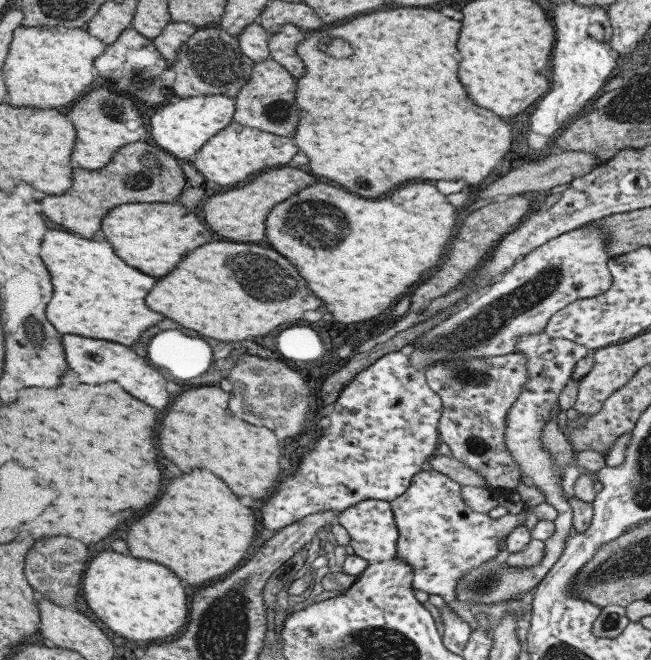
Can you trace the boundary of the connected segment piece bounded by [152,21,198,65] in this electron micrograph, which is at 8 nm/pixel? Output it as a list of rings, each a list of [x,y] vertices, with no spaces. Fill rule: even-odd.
[[[170,21],[159,34],[158,37],[153,38],[156,50],[165,57],[167,62],[171,65],[176,62],[177,52],[183,45],[196,32],[198,28],[192,23]]]

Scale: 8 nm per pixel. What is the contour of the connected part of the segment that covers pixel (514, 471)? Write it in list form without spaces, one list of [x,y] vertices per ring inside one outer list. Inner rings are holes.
[[[513,353],[438,361],[425,370],[425,377],[443,402],[438,425],[440,442],[448,444],[456,460],[479,472],[494,489],[514,491],[522,482],[521,468],[506,446],[506,417],[529,379],[526,356]]]

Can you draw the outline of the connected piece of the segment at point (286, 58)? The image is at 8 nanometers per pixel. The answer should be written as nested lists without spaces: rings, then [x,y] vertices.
[[[285,24],[275,33],[270,33],[268,39],[270,58],[296,78],[300,78],[304,74],[304,64],[297,55],[297,44],[301,43],[307,34],[307,30],[300,29],[295,24]]]

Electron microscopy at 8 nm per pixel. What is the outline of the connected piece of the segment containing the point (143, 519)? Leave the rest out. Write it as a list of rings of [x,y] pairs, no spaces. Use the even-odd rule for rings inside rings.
[[[196,470],[196,472],[176,476],[166,484],[160,500],[156,500],[156,504],[152,504],[152,508],[146,514],[136,518],[128,526],[126,542],[134,558],[154,560],[170,568],[176,576],[180,576],[188,584],[202,587],[226,576],[236,566],[240,566],[240,562],[246,560],[248,548],[258,536],[256,522],[258,520],[254,512],[248,506],[242,506],[218,476],[214,476],[208,470]]]

